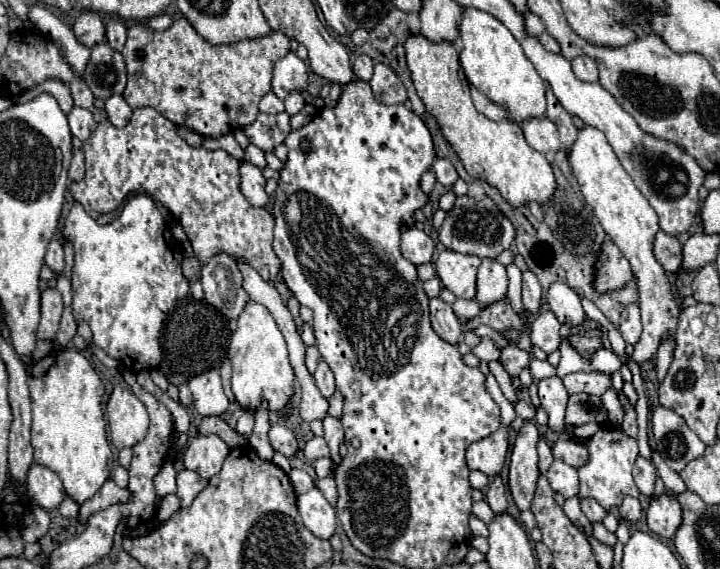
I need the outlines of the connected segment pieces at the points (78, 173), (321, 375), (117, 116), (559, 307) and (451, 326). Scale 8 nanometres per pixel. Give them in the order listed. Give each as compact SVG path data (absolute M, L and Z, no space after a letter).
M75 140L75 146L73 146L73 160L71 160L71 166L69 166L69 180L81 180L83 174L85 174L83 150L81 150L81 144Z
M321 360L319 366L317 366L317 370L315 370L315 382L317 382L317 386L321 388L323 396L325 396L325 398L331 398L331 394L335 392L335 376L333 376L333 372L331 372L331 368L327 366L325 360Z
M111 96L111 98L107 100L105 112L107 112L109 122L111 122L113 126L117 126L117 128L123 128L123 126L129 122L131 114L133 114L133 110L131 110L129 104L123 100L123 96Z
M555 282L547 292L547 306L557 316L559 322L567 322L573 328L585 322L585 310L581 306L581 298L563 282Z
M433 298L429 302L429 308L431 308L431 324L433 324L433 330L449 344L459 344L463 332L461 332L461 322L459 318L455 316L453 308L443 302L441 298Z

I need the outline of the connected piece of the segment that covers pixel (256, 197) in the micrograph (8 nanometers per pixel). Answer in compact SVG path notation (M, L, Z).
M249 162L241 164L241 192L245 194L249 204L265 206L269 202L269 194L265 192L265 182L267 180L257 166Z

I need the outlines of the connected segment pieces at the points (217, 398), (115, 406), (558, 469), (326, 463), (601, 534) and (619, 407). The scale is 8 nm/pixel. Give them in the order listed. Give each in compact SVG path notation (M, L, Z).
M217 370L195 376L189 382L193 394L193 406L201 416L221 416L229 408L229 400L221 386L221 376Z
M117 386L107 404L107 418L111 430L111 442L115 448L131 448L141 442L149 430L149 416L143 402L129 392L129 388Z
M553 460L549 472L547 472L549 484L555 492L563 494L565 498L577 496L577 488L579 488L579 480L577 480L577 470L569 464L565 464L563 460Z
M319 458L315 462L315 476L317 478L325 478L325 476L331 476L333 474L333 462L329 458Z
M601 522L593 524L593 538L597 538L601 544L607 544L607 546L615 546L615 542L617 542L617 536L613 532L609 532Z
M605 392L605 394L601 396L601 402L603 402L605 410L607 410L609 422L611 422L611 424L615 424L615 426L619 426L619 424L623 422L625 408L623 408L623 404L621 404L621 400L619 400L617 392Z

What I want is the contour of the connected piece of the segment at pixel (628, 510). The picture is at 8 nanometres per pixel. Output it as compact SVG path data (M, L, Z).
M627 496L627 498L623 500L623 504L619 506L619 514L621 514L621 518L623 518L625 522L637 522L639 516L641 516L641 504L639 504L639 500Z

